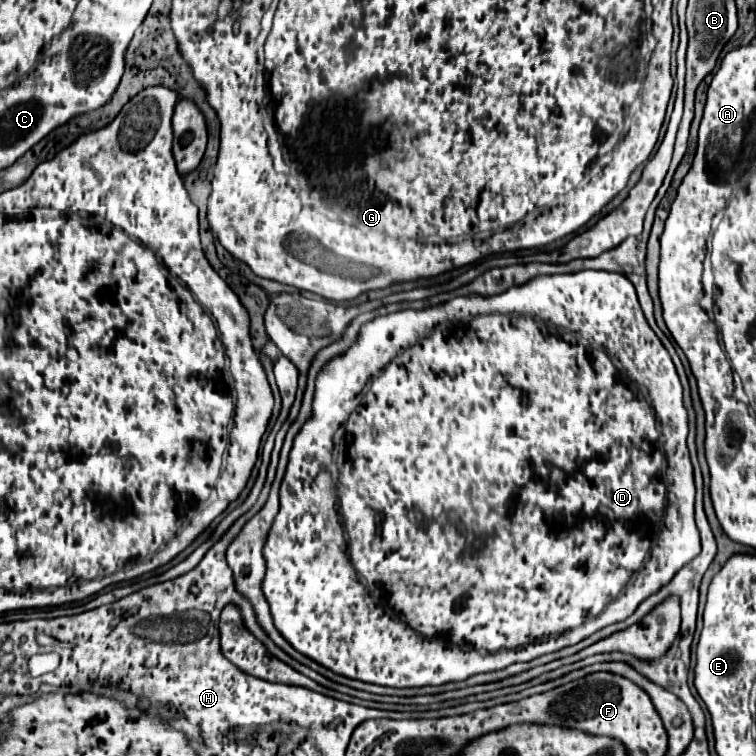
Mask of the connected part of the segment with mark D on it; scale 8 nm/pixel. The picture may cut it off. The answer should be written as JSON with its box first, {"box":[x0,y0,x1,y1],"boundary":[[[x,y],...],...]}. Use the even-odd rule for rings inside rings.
{"box":[262,271,700,687],"boundary":[[[580,271],[580,273],[568,273],[568,275],[534,277],[534,281],[528,281],[526,285],[516,285],[514,289],[506,289],[506,293],[500,293],[500,295],[494,295],[494,297],[456,297],[456,299],[440,303],[440,305],[432,305],[432,307],[424,307],[424,309],[402,309],[402,311],[396,311],[396,313],[380,315],[380,317],[364,323],[360,327],[360,333],[358,333],[356,341],[350,345],[350,349],[346,349],[344,353],[340,353],[334,359],[330,359],[318,371],[316,393],[314,393],[314,401],[312,401],[312,415],[304,423],[304,427],[298,431],[298,435],[294,439],[294,445],[292,445],[292,451],[290,451],[290,461],[288,461],[286,475],[284,475],[284,485],[282,485],[284,489],[280,487],[280,511],[278,511],[278,515],[274,519],[274,525],[270,527],[270,533],[266,537],[266,545],[262,549],[262,555],[264,555],[264,561],[266,561],[266,575],[264,575],[264,581],[262,581],[262,591],[264,591],[264,597],[266,597],[268,605],[270,605],[270,613],[272,613],[276,629],[280,631],[280,635],[296,651],[300,651],[302,655],[314,659],[316,663],[324,665],[326,669],[330,669],[330,671],[334,671],[338,675],[344,675],[344,677],[350,677],[350,679],[358,679],[358,681],[366,681],[366,683],[374,683],[374,685],[386,685],[386,687],[426,687],[426,685],[444,685],[444,683],[452,683],[452,681],[464,681],[464,679],[468,679],[472,675],[478,675],[478,673],[490,673],[490,671],[498,671],[498,669],[504,669],[504,667],[514,665],[514,663],[532,661],[532,659],[542,657],[546,653],[552,653],[552,651],[576,645],[578,641],[590,637],[592,633],[596,633],[596,631],[600,631],[600,629],[604,629],[608,625],[614,625],[614,623],[620,623],[620,621],[628,619],[644,599],[648,599],[650,595],[658,593],[664,585],[668,585],[670,579],[686,563],[690,563],[694,557],[698,557],[698,553],[700,553],[700,534],[696,523],[694,523],[694,493],[696,493],[694,491],[694,475],[692,475],[690,453],[688,453],[688,447],[686,447],[688,411],[686,411],[686,407],[682,403],[682,385],[680,385],[678,373],[674,373],[674,369],[676,367],[674,367],[668,351],[664,349],[664,345],[660,343],[656,333],[650,329],[650,325],[648,325],[648,321],[646,321],[646,317],[644,317],[644,313],[640,309],[634,285],[624,275],[608,273],[608,271]],[[502,313],[504,315],[520,313],[520,315],[528,315],[528,317],[502,317]],[[566,329],[574,331],[580,337],[570,337],[570,333]],[[598,345],[606,347],[610,353],[606,353],[606,349],[602,349]],[[610,357],[618,359],[622,369],[626,369],[626,371],[618,369]],[[634,381],[638,385],[648,387],[649,396],[646,399],[638,393],[638,385]],[[340,425],[342,425],[342,437],[340,437],[338,455],[336,455],[336,461],[334,461],[332,459],[332,447],[334,447],[332,437],[334,437],[334,431]],[[332,461],[334,461],[336,471],[338,471],[336,483],[334,483],[332,471],[330,471]],[[360,579],[364,581],[368,595],[364,595],[364,585],[360,585]]]}

